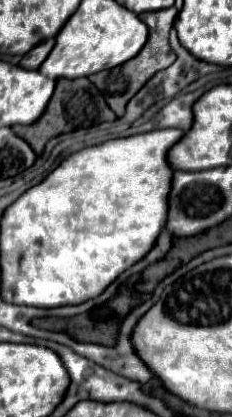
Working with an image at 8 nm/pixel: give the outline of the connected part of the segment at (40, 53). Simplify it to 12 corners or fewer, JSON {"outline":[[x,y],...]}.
{"outline":[[55,39],[39,43],[21,59],[21,67],[39,69]]}

